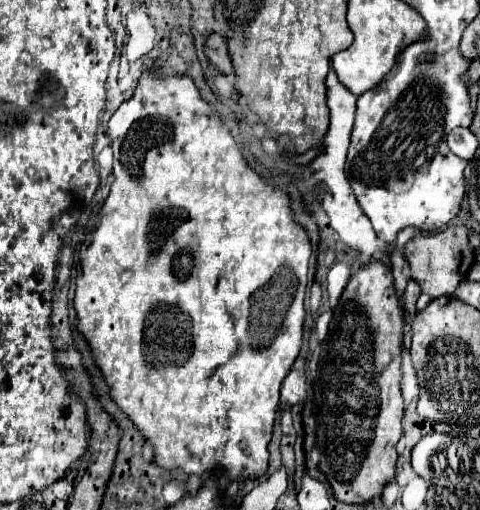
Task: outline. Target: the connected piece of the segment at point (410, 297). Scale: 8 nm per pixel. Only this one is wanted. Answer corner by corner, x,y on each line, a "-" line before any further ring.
410,280
408,286
406,286
406,292
404,292
404,310
410,316
416,314
416,300
418,300
418,296
420,296
420,286
414,280

